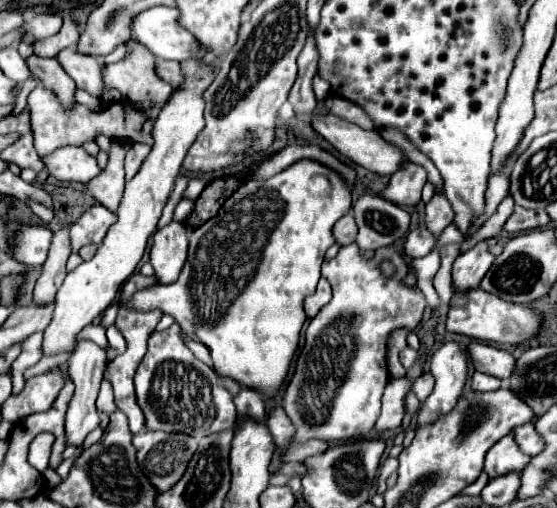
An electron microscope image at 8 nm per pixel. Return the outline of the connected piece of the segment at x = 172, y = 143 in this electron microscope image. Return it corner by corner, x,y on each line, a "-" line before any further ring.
191,59
181,63
185,73
185,83
181,83
175,91
175,95
169,99
169,103
159,113
155,127
153,127
153,139
155,145
141,165
139,173
127,181
125,193
117,211
117,223
111,225
109,233
105,235
101,247
97,249
95,257
91,261
81,263
77,269
67,273
61,289
55,297
55,313
53,321
45,329
45,341
43,351
45,355
57,355
61,351
69,351
75,345
75,335
89,323
93,323
117,297
121,285
133,275
135,267
139,265
149,237
155,233
157,221
161,217
161,211
169,199
169,193
173,189
175,177
181,171
181,163
193,145
195,137
203,129
203,91
213,79
213,73
209,67
201,67
199,59

